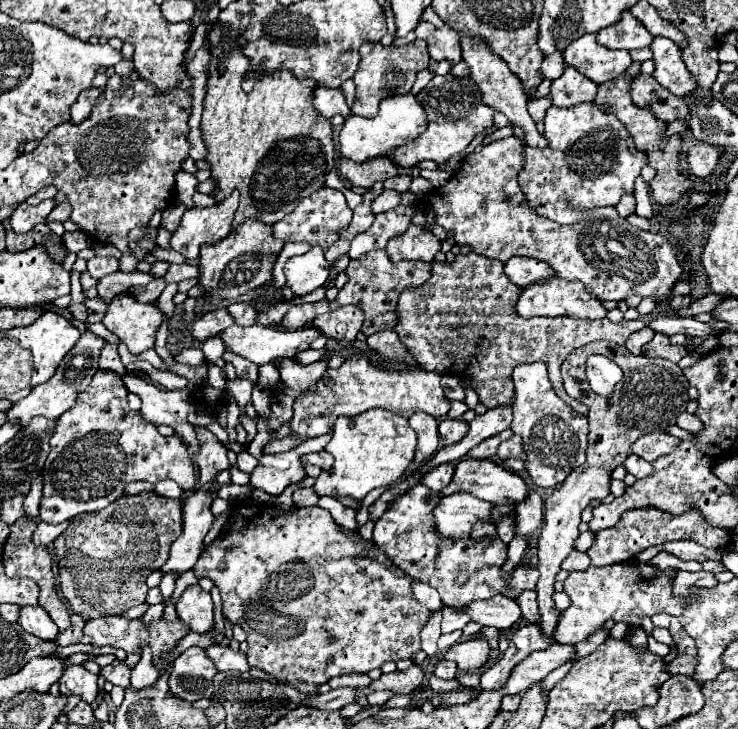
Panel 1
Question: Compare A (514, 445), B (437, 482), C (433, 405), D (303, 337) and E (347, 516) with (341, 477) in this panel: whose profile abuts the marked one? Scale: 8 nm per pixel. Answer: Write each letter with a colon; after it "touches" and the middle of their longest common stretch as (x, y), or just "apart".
A: apart
B: apart
C: touches (366, 411)
D: apart
E: touches (329, 495)

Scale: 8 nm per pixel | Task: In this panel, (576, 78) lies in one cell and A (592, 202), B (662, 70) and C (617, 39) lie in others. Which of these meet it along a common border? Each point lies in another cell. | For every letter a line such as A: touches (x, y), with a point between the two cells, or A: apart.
A: touches (573, 104)
B: apart
C: apart

